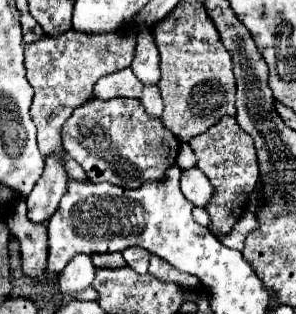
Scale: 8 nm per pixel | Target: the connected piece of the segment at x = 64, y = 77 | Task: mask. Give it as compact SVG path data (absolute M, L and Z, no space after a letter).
M74 29L62 33L60 37L42 37L24 49L24 65L28 83L34 89L34 99L30 105L30 117L38 129L38 147L42 155L60 153L60 129L72 111L92 97L96 81L108 73L130 67L134 59L136 33L118 31L104 35L78 33Z

